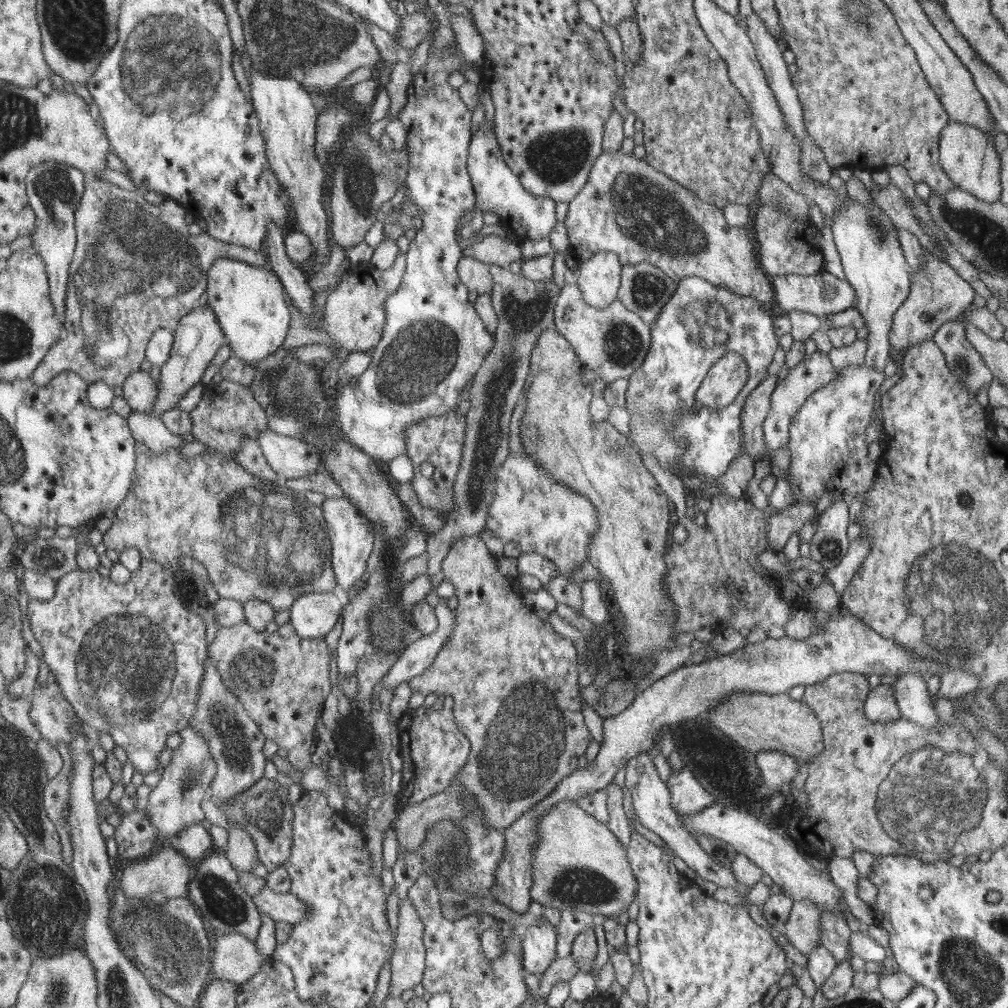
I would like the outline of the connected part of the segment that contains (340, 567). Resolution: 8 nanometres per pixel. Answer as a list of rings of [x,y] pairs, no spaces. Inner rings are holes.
[[[347,497],[325,498],[323,503],[323,514],[326,516],[328,530],[332,544],[332,566],[335,566],[336,578],[340,586],[348,592],[352,584],[366,572],[368,564],[366,560],[372,554],[372,542],[374,534],[372,524],[366,517],[360,516],[359,510]]]

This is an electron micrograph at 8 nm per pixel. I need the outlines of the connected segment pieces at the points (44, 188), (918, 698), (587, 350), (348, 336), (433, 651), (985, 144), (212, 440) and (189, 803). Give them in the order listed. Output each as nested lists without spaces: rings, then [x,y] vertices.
[[[46,161],[29,170],[25,178],[27,197],[36,215],[35,232],[31,235],[32,246],[47,266],[48,284],[51,286],[52,304],[62,318],[67,312],[67,290],[71,282],[71,262],[74,246],[77,245],[78,231],[75,229],[75,212],[79,208],[87,176],[76,167],[60,161]]]
[[[899,672],[898,680],[892,684],[901,716],[906,720],[916,721],[924,730],[931,730],[939,724],[939,717],[934,709],[933,697],[926,688],[927,677],[914,672]]]
[[[565,284],[556,300],[553,311],[555,329],[568,343],[572,342],[572,347],[576,346],[576,354],[580,354],[584,366],[594,370],[605,383],[614,385],[618,379],[630,377],[643,366],[643,361],[651,349],[651,326],[644,323],[638,314],[628,310],[628,307],[624,307],[624,304],[618,300],[606,309],[592,307],[584,302],[583,294],[577,284]]]
[[[396,262],[388,270],[378,270],[374,266],[354,266],[342,274],[340,283],[326,300],[325,319],[322,327],[310,329],[304,326],[305,317],[297,318],[290,324],[280,349],[290,349],[312,344],[342,348],[344,352],[372,351],[383,339],[387,313],[384,302],[399,290],[403,282],[404,262]]]
[[[438,604],[435,613],[439,622],[438,628],[429,635],[422,635],[404,648],[400,658],[390,667],[383,678],[383,688],[395,690],[401,682],[409,682],[422,674],[441,651],[449,636],[455,629],[455,610],[447,605]]]
[[[949,120],[940,131],[939,161],[958,189],[968,191],[988,204],[1000,200],[1003,189],[1000,178],[1001,158],[991,138],[979,128]]]
[[[226,380],[205,385],[198,406],[189,413],[192,421],[190,432],[198,442],[202,442],[209,448],[205,452],[215,453],[227,460],[234,460],[235,452],[241,448],[241,442],[245,436],[258,441],[260,434],[269,430],[269,409],[262,408],[254,400],[252,392],[248,391],[247,386]]]
[[[191,727],[180,731],[183,742],[172,752],[172,760],[162,768],[162,780],[150,790],[147,798],[148,819],[164,839],[182,832],[186,827],[205,819],[201,802],[209,796],[209,786],[216,776],[216,762],[208,753],[208,744],[197,730]]]

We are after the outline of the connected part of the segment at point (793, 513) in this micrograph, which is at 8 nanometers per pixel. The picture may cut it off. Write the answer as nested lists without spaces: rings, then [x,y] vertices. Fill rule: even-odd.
[[[800,501],[780,510],[777,514],[769,514],[768,550],[782,552],[790,536],[814,519],[814,510],[816,504],[812,501]]]

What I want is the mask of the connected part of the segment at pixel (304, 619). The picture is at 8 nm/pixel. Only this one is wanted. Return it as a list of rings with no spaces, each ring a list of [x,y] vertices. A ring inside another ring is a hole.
[[[316,591],[296,599],[290,609],[290,620],[300,638],[326,636],[340,620],[342,602],[332,591]]]

